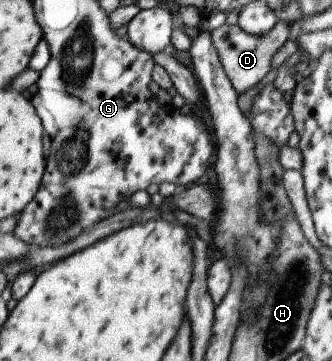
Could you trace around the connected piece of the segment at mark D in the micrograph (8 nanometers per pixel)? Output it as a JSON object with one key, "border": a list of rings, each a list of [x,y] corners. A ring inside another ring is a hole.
{"border":[[[280,20],[262,37],[252,37],[238,29],[237,25],[224,23],[210,31],[212,47],[216,49],[216,55],[222,65],[222,70],[230,81],[231,87],[238,95],[248,91],[258,83],[270,70],[270,61],[276,55],[276,51],[288,40],[288,23]]]}

